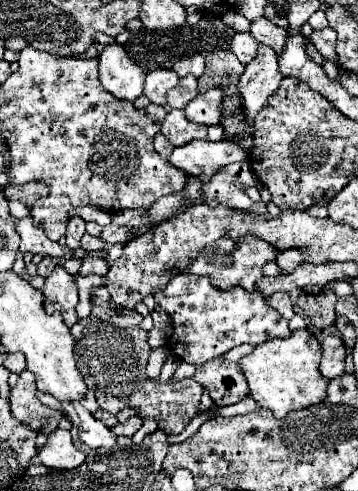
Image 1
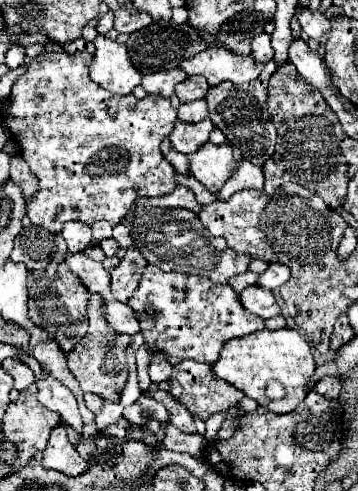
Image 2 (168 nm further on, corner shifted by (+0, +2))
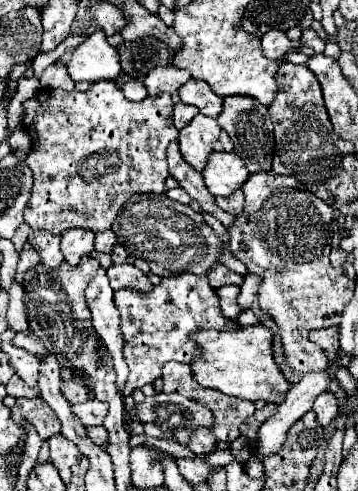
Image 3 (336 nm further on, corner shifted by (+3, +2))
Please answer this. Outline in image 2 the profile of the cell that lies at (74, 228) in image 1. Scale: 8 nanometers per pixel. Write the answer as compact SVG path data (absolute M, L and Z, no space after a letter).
M67 222L67 224L63 224L61 234L63 234L71 254L83 252L93 242L91 228L87 224L83 224L83 222Z

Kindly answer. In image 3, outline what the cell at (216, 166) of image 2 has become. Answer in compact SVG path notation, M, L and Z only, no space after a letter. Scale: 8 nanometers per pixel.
M212 152L202 178L212 196L228 196L248 178L244 160L236 152Z

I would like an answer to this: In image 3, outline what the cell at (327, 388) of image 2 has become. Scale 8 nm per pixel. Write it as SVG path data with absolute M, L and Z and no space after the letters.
M328 392L320 394L316 398L316 402L314 402L314 412L316 412L318 422L322 426L330 424L332 418L336 418L336 414L338 414L338 402L336 402L336 398L332 398L332 394L328 394Z

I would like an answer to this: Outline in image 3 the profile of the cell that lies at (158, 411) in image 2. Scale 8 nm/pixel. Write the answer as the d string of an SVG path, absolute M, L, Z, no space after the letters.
M156 394L140 404L134 404L136 418L140 422L160 424L160 430L176 434L178 444L186 446L196 426L212 426L212 414L206 406L188 400L180 394Z

